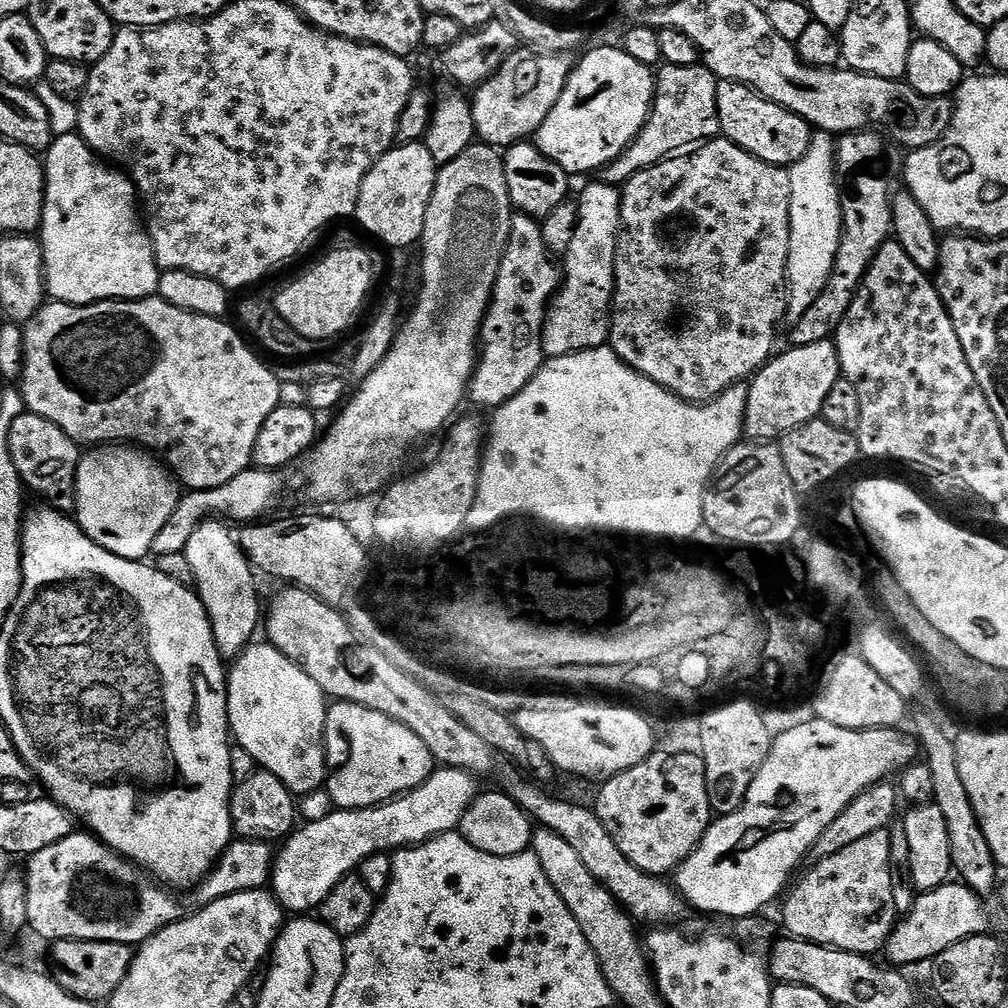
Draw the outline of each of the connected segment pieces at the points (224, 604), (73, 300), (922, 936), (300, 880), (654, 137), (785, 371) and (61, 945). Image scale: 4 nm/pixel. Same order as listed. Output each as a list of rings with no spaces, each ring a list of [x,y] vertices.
[[[220,518],[203,520],[198,530],[190,534],[190,542],[183,552],[190,562],[194,591],[210,618],[214,642],[221,657],[231,662],[253,643],[255,636],[252,635],[262,624],[262,604],[260,608],[260,596],[256,593],[257,573],[245,558],[239,539],[227,527],[231,528]]]
[[[76,132],[55,137],[42,163],[44,213],[38,239],[44,248],[44,287],[47,295],[53,301],[66,304],[97,304],[100,300],[146,300],[155,297],[162,269],[156,262],[152,240],[142,223],[138,193],[131,179],[123,171],[105,163]]]
[[[949,882],[929,892],[919,893],[914,906],[909,912],[903,913],[902,918],[897,919],[896,927],[890,934],[886,945],[887,963],[892,966],[904,966],[900,964],[920,964],[923,960],[931,962],[938,954],[942,954],[942,950],[950,950],[954,942],[962,942],[971,936],[985,935],[991,929],[988,927],[992,924],[992,912],[984,904],[987,903],[981,896],[963,882]]]
[[[443,766],[437,767],[432,775],[426,778],[426,782],[422,782],[417,788],[412,791],[404,793],[402,796],[395,797],[386,801],[385,804],[377,804],[375,808],[342,808],[339,810],[332,810],[329,816],[324,816],[321,820],[312,820],[309,824],[301,823],[299,827],[293,831],[292,835],[283,841],[282,847],[278,850],[274,865],[272,867],[272,878],[270,881],[270,891],[279,904],[284,907],[285,913],[288,914],[312,914],[319,909],[320,904],[326,898],[326,894],[330,894],[330,890],[334,890],[334,886],[338,886],[338,882],[342,882],[342,878],[353,875],[359,869],[360,863],[366,858],[370,858],[370,854],[375,852],[386,852],[389,854],[395,853],[401,848],[411,848],[414,844],[424,844],[428,840],[433,840],[436,836],[441,836],[447,832],[455,832],[459,829],[461,822],[464,820],[464,815],[468,807],[475,802],[478,795],[477,777],[473,776],[471,772],[463,772],[457,768],[446,768]]]
[[[664,64],[655,73],[656,95],[652,97],[652,111],[644,128],[632,139],[630,146],[600,169],[598,176],[603,183],[623,186],[634,174],[667,160],[673,154],[683,153],[721,135],[716,101],[716,75],[700,64],[674,66]]]
[[[831,339],[787,351],[773,355],[748,384],[744,436],[749,441],[776,442],[790,430],[817,419],[826,394],[842,378],[838,350]]]
[[[57,940],[51,945],[51,975],[71,996],[83,1000],[107,1001],[118,990],[126,970],[130,970],[133,949],[126,944],[94,942],[93,940]]]

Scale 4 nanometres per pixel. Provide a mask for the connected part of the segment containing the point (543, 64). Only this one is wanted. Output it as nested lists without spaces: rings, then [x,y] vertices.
[[[517,50],[502,62],[502,66],[487,82],[471,93],[477,137],[497,150],[507,150],[513,144],[535,137],[546,122],[546,114],[554,110],[554,102],[562,98],[562,90],[570,78],[574,60],[568,54],[541,54],[536,50]]]

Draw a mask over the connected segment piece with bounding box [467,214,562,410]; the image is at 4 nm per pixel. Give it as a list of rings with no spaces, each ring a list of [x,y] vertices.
[[[523,214],[513,215],[510,238],[502,254],[492,300],[488,303],[488,313],[484,315],[484,325],[480,328],[476,369],[472,371],[472,382],[468,385],[467,395],[474,403],[489,410],[501,408],[506,402],[510,402],[510,398],[514,398],[514,394],[518,394],[530,383],[534,374],[538,374],[546,359],[542,346],[544,319],[548,313],[548,305],[560,290],[561,279],[561,265],[548,251],[546,242],[542,242],[540,220]]]

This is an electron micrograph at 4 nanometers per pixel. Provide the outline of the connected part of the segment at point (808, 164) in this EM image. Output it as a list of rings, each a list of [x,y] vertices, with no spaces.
[[[817,131],[812,137],[806,154],[798,163],[791,165],[792,173],[792,255],[790,257],[790,295],[788,298],[788,312],[793,321],[806,314],[810,306],[814,306],[814,298],[822,294],[822,286],[830,278],[830,270],[834,270],[834,262],[840,245],[840,235],[844,233],[842,222],[841,185],[836,184],[837,141],[827,132]]]

